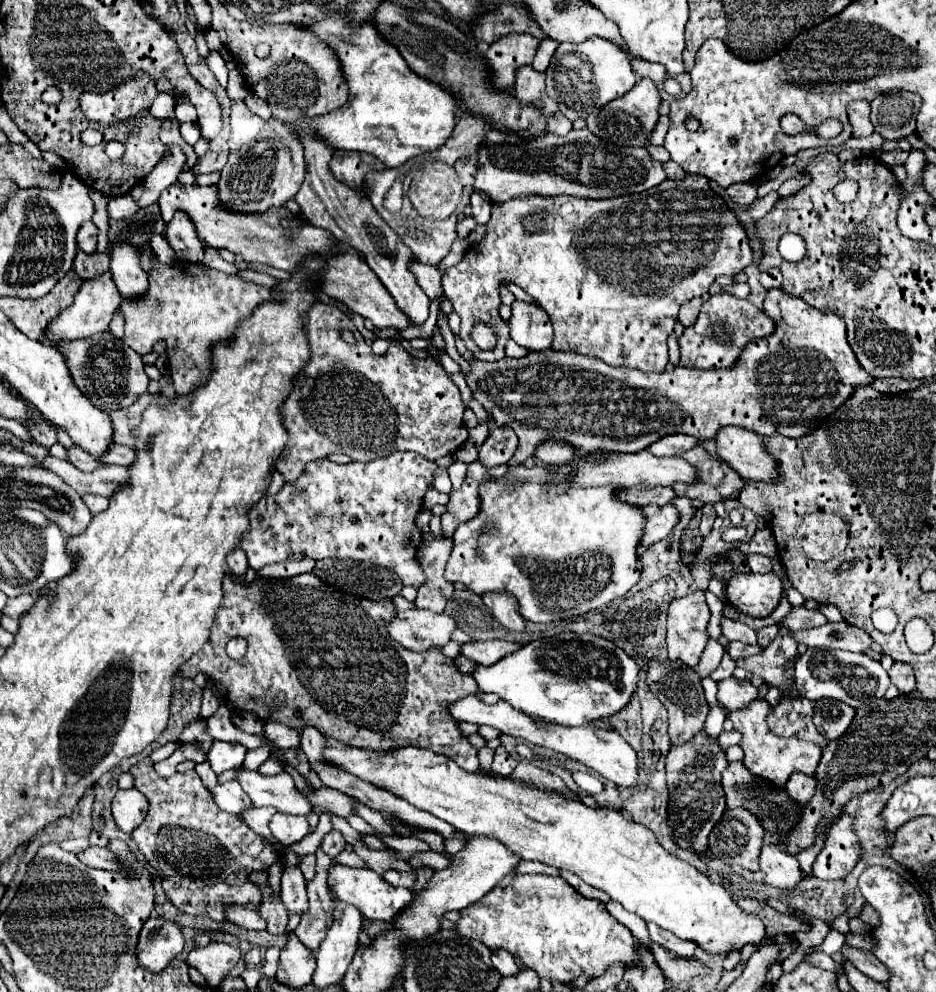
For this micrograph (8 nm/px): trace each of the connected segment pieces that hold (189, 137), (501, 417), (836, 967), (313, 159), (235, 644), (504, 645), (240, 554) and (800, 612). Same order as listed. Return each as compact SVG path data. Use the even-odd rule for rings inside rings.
M182 123L179 130L183 139L191 146L194 146L201 137L199 128L193 123Z
M770 289L768 291L766 301L764 301L764 313L776 321L776 331L770 337L750 341L744 347L744 353L738 357L736 365L732 365L732 369L706 371L706 369L694 369L694 367L676 365L672 373L668 373L668 371L662 371L662 373L640 373L640 371L628 369L628 367L610 367L604 361L594 359L594 357L584 357L584 355L578 355L578 353L556 353L554 349L546 349L546 351L538 351L538 353L528 353L522 359L510 359L510 357L506 357L506 359L494 361L494 363L484 363L484 361L476 361L474 359L474 361L470 361L472 373L466 375L466 381L468 381L468 387L472 391L472 397L488 411L488 415L494 419L494 423L496 425L510 425L516 431L520 443L518 443L516 455L512 457L512 463L508 463L508 465L520 465L520 463L524 463L528 457L534 455L536 445L538 443L544 443L546 439L556 439L556 441L572 443L578 451L584 451L584 453L602 451L602 449L604 451L612 451L612 453L638 453L638 451L646 449L648 445L656 443L658 439L662 439L666 435L676 435L676 433L692 435L692 437L698 437L698 439L704 439L706 441L706 439L714 439L716 433L722 427L728 427L728 425L744 427L744 429L750 429L750 431L754 431L758 435L764 435L764 437L784 435L784 437L790 437L790 439L798 439L798 437L804 437L804 435L812 433L816 429L814 425L820 423L820 417L830 415L848 397L852 397L852 393L858 387L872 385L874 383L874 377L870 373L866 373L860 363L856 363L856 355L854 355L852 347L846 341L846 325L844 325L844 321L838 315L834 315L834 313L830 313L830 315L828 313L822 313L822 311L810 307L806 301L802 301L798 297L786 295L782 289Z
M826 953L806 955L804 959L810 961L810 963L814 963L814 965L820 967L820 969L828 969L828 971L834 971L836 975L844 975L844 963L838 963L834 957L830 957L830 955L826 955Z
M304 137L302 145L304 145L304 157L306 157L306 179L300 191L296 193L296 201L300 205L302 215L312 225L330 231L336 239L358 249L366 257L368 265L378 275L382 285L388 289L388 293L392 295L400 311L406 313L410 323L416 327L424 325L428 319L430 299L420 289L414 275L408 271L408 263L414 261L408 247L390 229L390 225L382 221L382 217L376 213L372 203L366 197L362 197L362 193L356 193L354 189L346 187L336 177L332 177L332 173L328 171L328 163L332 159L334 149L330 149L322 139L316 141L316 137Z
M242 637L232 638L226 646L228 656L234 660L242 659L247 651L247 641Z
M494 639L494 641L472 641L462 645L462 655L468 659L480 663L480 665L494 665L508 653L514 653L520 649L520 643L504 641L504 639Z
M238 547L238 549L232 549L232 553L226 557L226 563L228 563L228 569L234 577L242 579L246 569L248 569L248 559L246 559L246 553Z
M800 605L800 607L792 607L792 611L782 621L778 621L776 625L786 627L790 631L798 631L798 629L808 629L808 627L820 627L826 621L828 619L818 609L808 611L804 605Z

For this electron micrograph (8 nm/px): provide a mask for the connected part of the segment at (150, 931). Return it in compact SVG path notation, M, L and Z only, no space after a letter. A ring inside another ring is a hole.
M150 917L144 923L138 941L138 959L142 967L160 973L184 949L184 935L174 921Z

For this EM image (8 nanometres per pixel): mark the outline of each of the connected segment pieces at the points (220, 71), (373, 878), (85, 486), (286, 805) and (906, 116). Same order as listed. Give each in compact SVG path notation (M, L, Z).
M210 51L209 55L205 57L205 60L210 71L214 73L216 81L220 83L220 87L226 89L226 83L228 83L228 69L226 68L226 62L216 51Z
M334 863L330 867L328 885L330 885L332 893L340 901L350 903L350 905L356 905L362 911L362 915L366 919L370 919L370 921L386 921L386 923L392 923L412 903L412 897L414 897L414 893L410 889L388 885L372 869L352 869L352 867L344 867L344 865L338 865L338 863Z
M48 457L44 461L44 465L46 465L46 469L58 473L80 495L98 493L104 497L112 497L112 493L116 489L120 489L120 485L124 485L124 481L128 481L128 467L120 467L120 465L102 463L100 469L96 469L92 473L82 473L68 461L56 459L56 457Z
M240 765L240 769L236 769L236 781L248 793L254 807L272 805L278 811L290 815L306 815L312 809L310 803L296 791L288 773L266 777L258 771L250 771L244 765Z
M888 91L876 97L870 107L874 131L886 141L900 141L916 131L916 115L920 111L920 95L910 91Z

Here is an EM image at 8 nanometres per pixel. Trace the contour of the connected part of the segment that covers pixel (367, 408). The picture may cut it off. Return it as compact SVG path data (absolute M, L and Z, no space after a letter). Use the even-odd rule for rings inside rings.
M314 303L308 309L308 315L304 315L304 333L310 341L310 359L300 375L296 375L294 389L280 407L282 423L288 431L288 443L276 461L276 471L284 475L286 483L296 481L306 463L324 459L330 453L344 453L352 457L352 461L372 461L394 451L414 451L434 461L456 453L456 449L468 439L468 431L462 421L464 403L460 391L434 357L416 359L398 343L390 343L386 355L378 357L366 345L352 319L336 305L326 303ZM340 329L350 329L356 337L356 345L344 343L340 339Z

